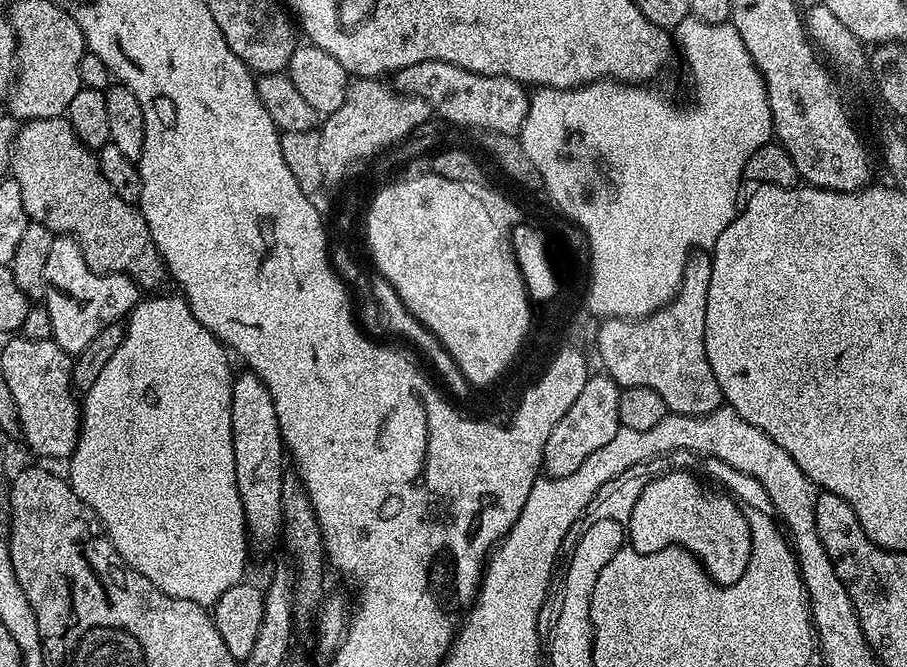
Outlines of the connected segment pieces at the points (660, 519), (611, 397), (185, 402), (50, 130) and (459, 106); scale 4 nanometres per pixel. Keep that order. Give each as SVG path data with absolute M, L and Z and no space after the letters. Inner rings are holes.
M672 468L669 472L650 474L650 478L642 480L640 490L626 514L630 518L630 538L628 544L634 544L640 552L650 550L674 550L674 544L684 542L692 550L702 540L711 542L716 554L724 564L724 582L732 582L746 566L748 548L750 548L750 520L739 503L727 491L715 492L707 488L696 476L688 472L679 472ZM698 524L698 534L706 534L702 540L692 540L688 534Z
M589 375L586 386L582 386L578 394L578 399L571 404L570 410L566 410L562 422L558 422L554 430L550 430L550 438L546 438L542 468L549 477L574 474L574 470L578 470L578 466L582 466L582 462L586 462L586 458L590 458L590 454L598 450L598 446L606 446L606 442L610 442L610 438L614 438L614 434L618 434L621 428L618 398L622 388L611 376L599 375Z
M156 296L153 300L141 299L136 307L126 317L124 340L121 342L114 356L110 358L98 378L94 378L94 386L83 393L82 415L80 417L80 437L76 449L72 451L67 461L67 479L73 490L96 512L104 531L112 539L112 545L122 554L122 558L138 574L150 578L158 590L171 596L193 600L195 604L205 606L215 605L216 599L230 586L241 583L245 579L244 563L250 553L250 541L244 526L244 511L242 498L238 494L236 485L236 471L234 470L234 446L232 445L232 427L230 426L230 406L232 405L232 381L234 371L228 365L229 353L225 345L217 340L216 335L192 313L188 301L176 296Z
M46 118L45 120L27 121L16 133L16 143L12 149L11 171L15 173L20 181L20 189L22 190L22 202L24 209L28 215L29 221L46 226L53 232L62 236L74 236L78 243L82 254L86 258L86 262L96 272L120 272L124 276L130 276L136 281L141 289L156 288L163 282L164 276L166 280L166 269L164 261L160 259L160 251L156 248L156 244L152 240L150 230L144 221L144 215L141 214L136 204L128 204L122 198L118 198L118 194L114 194L114 190L110 190L110 182L106 182L106 178L102 178L102 170L100 169L100 161L97 153L93 149L87 148L82 141L74 134L74 130L68 125L67 119L64 118Z
M423 60L414 66L406 66L395 73L394 84L401 92L421 96L432 107L433 113L448 124L460 120L491 128L514 129L520 124L521 116L528 113L530 92L520 81L509 76L484 76L481 72L471 72L441 60Z

